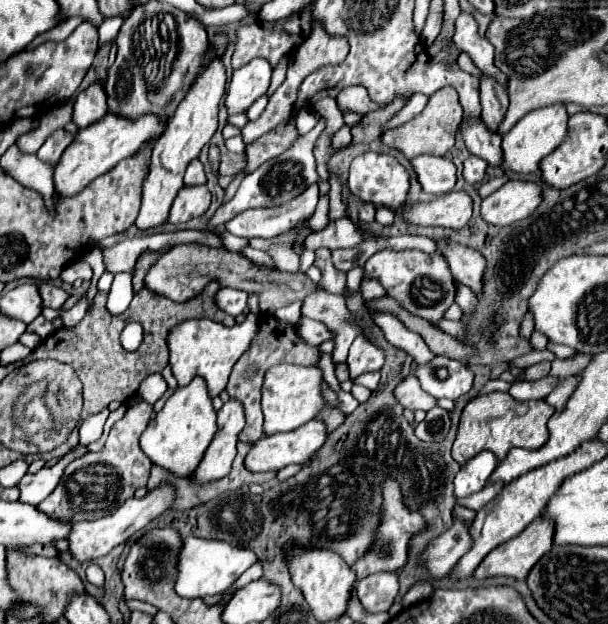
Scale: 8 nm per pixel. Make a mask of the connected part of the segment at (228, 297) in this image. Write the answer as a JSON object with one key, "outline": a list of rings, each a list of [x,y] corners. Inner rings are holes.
{"outline":[[[222,287],[216,293],[216,305],[222,311],[226,311],[228,315],[232,315],[232,317],[240,315],[246,309],[246,299],[248,299],[248,293],[246,291],[232,289],[232,287]]]}

